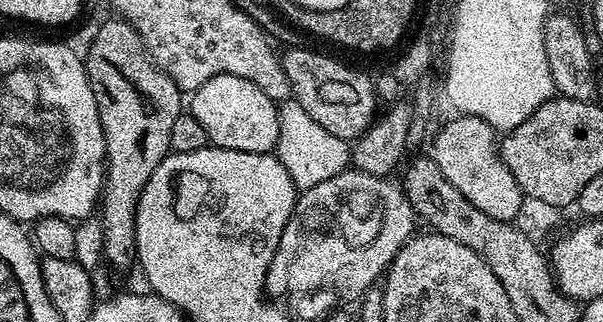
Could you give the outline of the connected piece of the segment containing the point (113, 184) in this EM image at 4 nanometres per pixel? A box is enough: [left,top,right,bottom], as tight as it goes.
[82,19,182,269]

